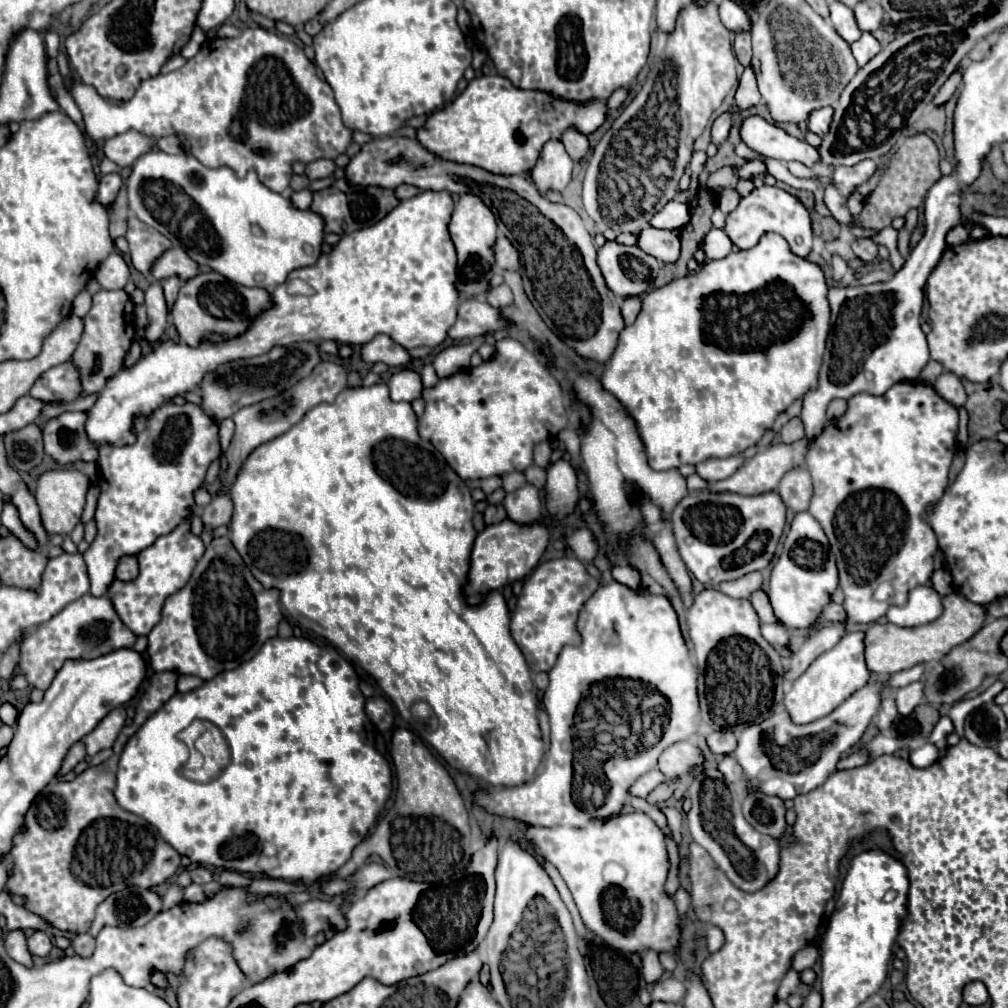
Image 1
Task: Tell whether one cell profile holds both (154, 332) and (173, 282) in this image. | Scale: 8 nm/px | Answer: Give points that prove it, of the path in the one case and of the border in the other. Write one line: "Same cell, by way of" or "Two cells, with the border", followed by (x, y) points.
Two cells, with the border (161, 283), (169, 315)

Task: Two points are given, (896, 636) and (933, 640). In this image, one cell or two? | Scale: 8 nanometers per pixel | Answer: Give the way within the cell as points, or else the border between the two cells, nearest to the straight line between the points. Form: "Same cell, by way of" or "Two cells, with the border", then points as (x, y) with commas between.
Same cell, by way of (916, 639)

